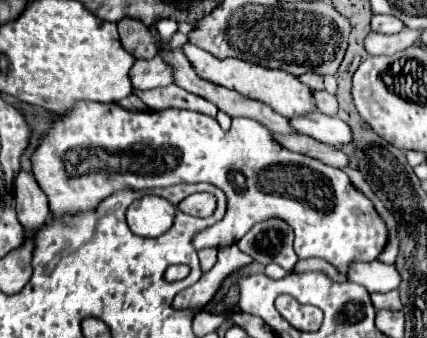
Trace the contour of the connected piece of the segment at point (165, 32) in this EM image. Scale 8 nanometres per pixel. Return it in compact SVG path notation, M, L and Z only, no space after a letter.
M160 19L155 24L155 28L161 41L169 41L169 37L173 37L173 33L179 29L179 27L177 27L177 23L175 23L175 21L171 21L171 19Z

